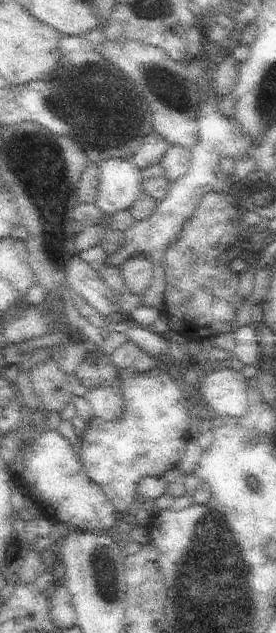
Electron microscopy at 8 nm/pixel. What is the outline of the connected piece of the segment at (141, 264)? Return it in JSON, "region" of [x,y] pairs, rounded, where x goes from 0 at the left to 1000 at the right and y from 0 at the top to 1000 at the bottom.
{"region":[[[522,403],[464,406],[431,423],[464,464],[522,466],[554,444],[554,414]]]}

